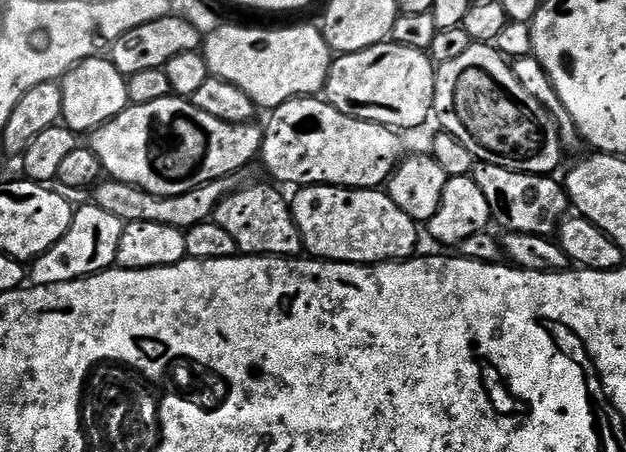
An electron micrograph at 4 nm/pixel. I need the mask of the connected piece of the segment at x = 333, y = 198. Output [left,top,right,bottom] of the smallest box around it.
[290,186,419,266]

